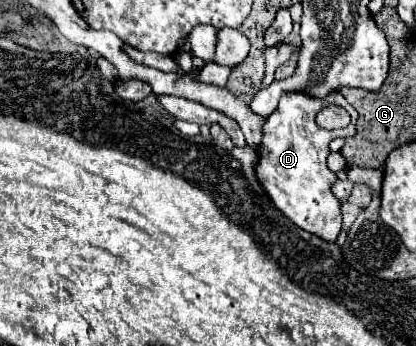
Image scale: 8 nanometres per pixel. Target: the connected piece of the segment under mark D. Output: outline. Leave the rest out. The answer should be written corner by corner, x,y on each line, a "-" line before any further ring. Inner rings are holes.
286,92
276,108
276,112
266,120
264,124
264,140
260,144
258,156
260,162
256,166
256,174
274,202
274,206
288,216
298,228
316,234
318,238
326,242
336,242
340,228
342,228
342,214
340,214
340,202
332,194
332,184
338,180
336,174
326,166
326,158
330,154
330,140
334,138
348,138
356,132
356,120
358,112
338,94
320,100
306,96
302,92
-
338,104
346,108
350,114
350,124
340,130
326,130
316,124
316,114
328,106

